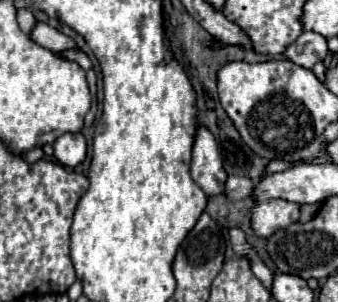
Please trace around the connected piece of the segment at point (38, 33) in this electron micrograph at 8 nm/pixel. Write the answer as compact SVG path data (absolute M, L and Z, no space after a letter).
M36 23L34 29L28 33L28 37L34 43L38 43L40 47L46 47L46 49L50 49L54 53L64 53L68 49L78 49L74 39L70 39L68 35L64 35L58 29L50 27L48 23Z

